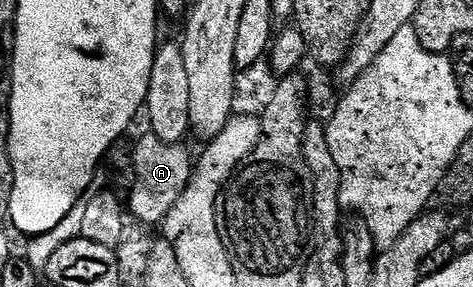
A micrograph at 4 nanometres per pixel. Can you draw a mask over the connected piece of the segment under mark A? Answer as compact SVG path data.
M145 134L140 141L135 141L132 154L134 175L130 181L130 188L132 188L130 212L144 224L163 225L170 210L174 210L174 202L182 198L186 186L192 180L194 156L191 156L184 147L183 143L167 144L151 134Z

